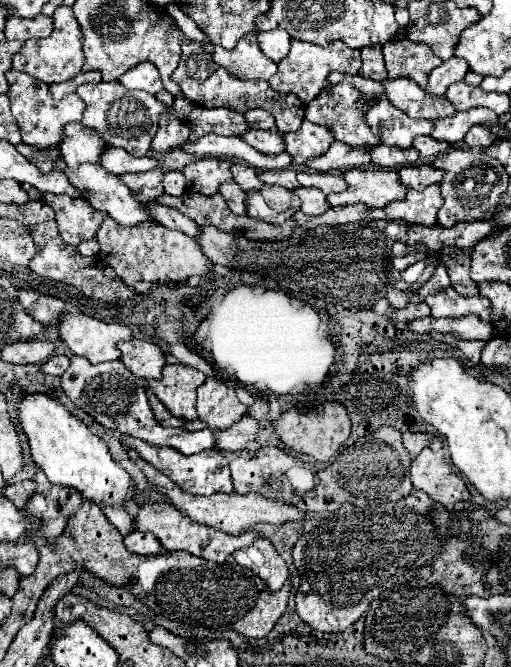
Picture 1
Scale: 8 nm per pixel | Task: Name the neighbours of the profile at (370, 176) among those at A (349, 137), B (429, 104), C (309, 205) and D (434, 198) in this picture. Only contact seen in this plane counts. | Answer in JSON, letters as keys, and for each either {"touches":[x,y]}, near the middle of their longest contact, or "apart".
{"A":"apart","B":"apart","C":{"touches":[328,201]},"D":{"touches":[396,200]}}

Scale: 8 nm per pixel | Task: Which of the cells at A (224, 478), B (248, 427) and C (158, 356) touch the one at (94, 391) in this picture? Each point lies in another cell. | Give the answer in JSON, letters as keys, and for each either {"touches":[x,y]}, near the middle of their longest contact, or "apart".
{"A":{"touches":[167,446]},"B":{"touches":[217,438]},"C":{"touches":[131,371]}}

